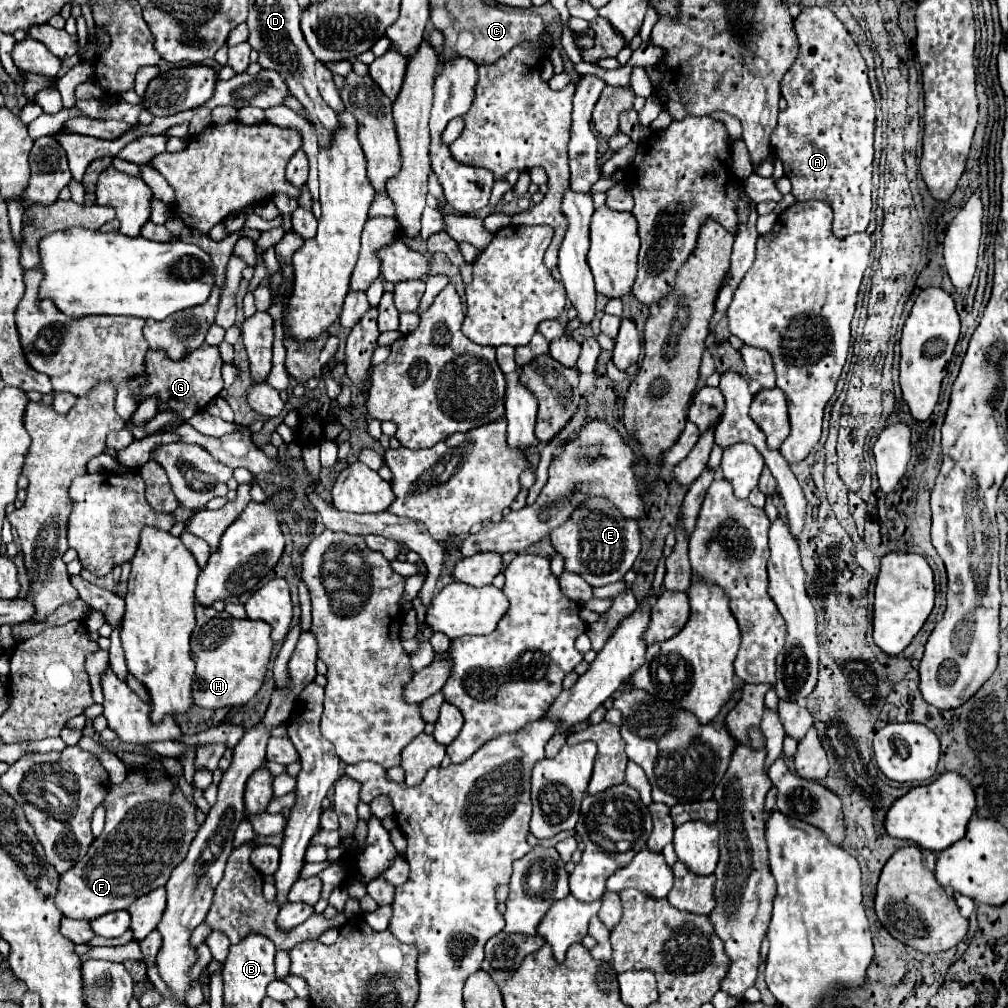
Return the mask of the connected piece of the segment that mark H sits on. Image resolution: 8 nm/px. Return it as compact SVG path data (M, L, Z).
M197 607L197 611L197 627L191 635L191 655L195 661L193 703L207 709L245 705L261 689L273 649L271 627L265 621L251 619L223 621L205 607Z

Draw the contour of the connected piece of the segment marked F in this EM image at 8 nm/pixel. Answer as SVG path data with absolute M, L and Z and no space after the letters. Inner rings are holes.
M133 769L127 773L125 781L119 785L111 785L109 795L103 799L105 807L105 829L103 833L91 843L87 855L75 863L73 869L65 871L59 881L55 905L65 917L71 919L85 919L93 921L99 915L109 911L127 909L133 899L147 895L149 891L163 887L171 875L171 871L185 859L189 843L197 833L197 807L183 795L179 787L173 787L173 779L161 777L151 781L147 769Z

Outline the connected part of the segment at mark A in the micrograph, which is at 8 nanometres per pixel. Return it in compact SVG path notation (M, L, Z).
M805 7L795 19L795 31L799 39L799 55L781 81L781 95L787 101L787 109L779 111L779 121L771 135L773 153L781 159L785 177L793 185L791 193L797 201L823 199L831 205L835 213L833 235L847 237L863 233L871 215L871 163L875 131L875 99L869 87L865 59L843 23L825 7Z

